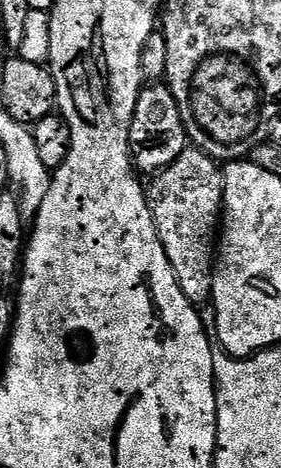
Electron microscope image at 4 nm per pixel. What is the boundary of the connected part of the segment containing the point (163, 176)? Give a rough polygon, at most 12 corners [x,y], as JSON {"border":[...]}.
{"border":[[188,149],[146,188],[189,302],[211,297],[223,167]]}

